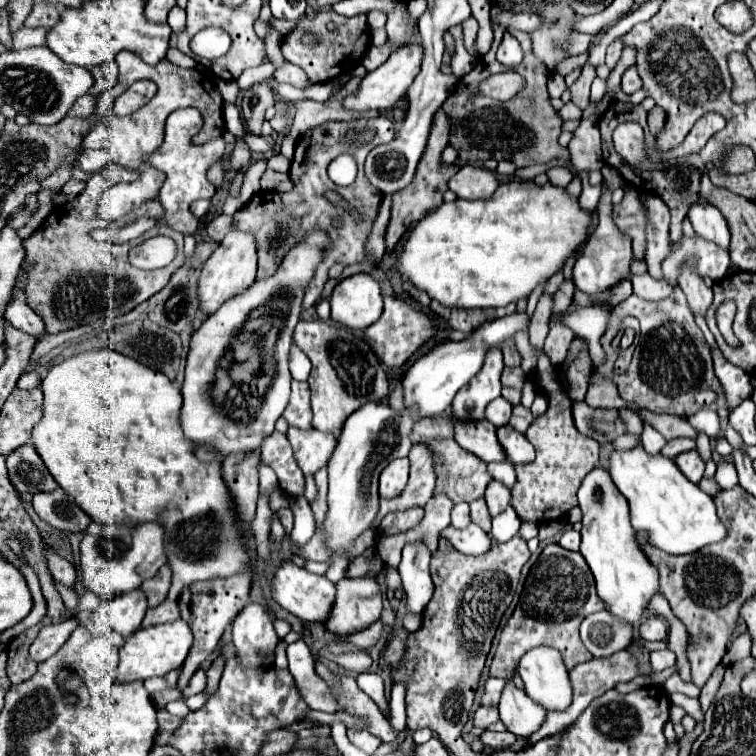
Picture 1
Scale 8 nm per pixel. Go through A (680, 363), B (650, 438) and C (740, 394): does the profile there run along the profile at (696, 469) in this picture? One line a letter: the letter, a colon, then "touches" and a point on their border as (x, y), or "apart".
A: apart
B: apart
C: apart

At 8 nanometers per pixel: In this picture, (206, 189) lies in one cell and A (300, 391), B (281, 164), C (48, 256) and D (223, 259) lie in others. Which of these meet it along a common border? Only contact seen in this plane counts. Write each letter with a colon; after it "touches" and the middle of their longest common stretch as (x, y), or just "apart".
A: apart
B: apart
C: touches (173, 228)
D: apart

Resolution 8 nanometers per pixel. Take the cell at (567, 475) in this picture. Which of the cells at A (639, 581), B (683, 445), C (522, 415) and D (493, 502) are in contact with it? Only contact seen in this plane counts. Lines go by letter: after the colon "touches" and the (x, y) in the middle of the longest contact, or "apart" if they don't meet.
A: touches (585, 476)
B: apart
C: touches (529, 426)
D: touches (511, 496)

